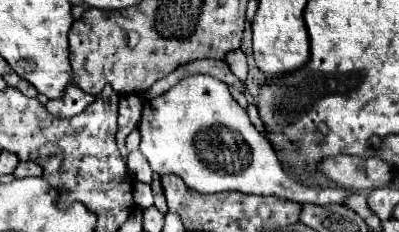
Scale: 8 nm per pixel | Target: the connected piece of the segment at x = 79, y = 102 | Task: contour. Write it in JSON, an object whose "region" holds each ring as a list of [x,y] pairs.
{"region":[[[68,85],[64,99],[60,99],[60,101],[48,101],[46,103],[46,111],[52,113],[54,117],[68,119],[68,117],[74,117],[74,115],[82,113],[92,101],[94,101],[94,97],[88,95],[88,93],[84,93],[80,87]]]}

